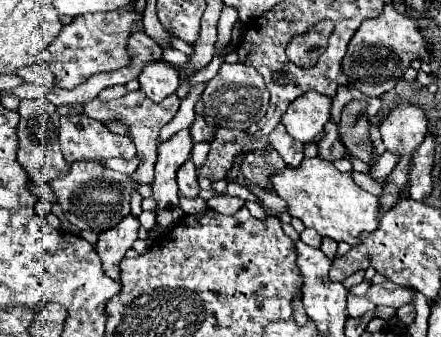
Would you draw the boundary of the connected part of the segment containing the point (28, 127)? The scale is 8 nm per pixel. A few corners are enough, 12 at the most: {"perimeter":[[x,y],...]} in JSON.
{"perimeter":[[21,99],[17,161],[33,181],[69,171],[53,103]]}

